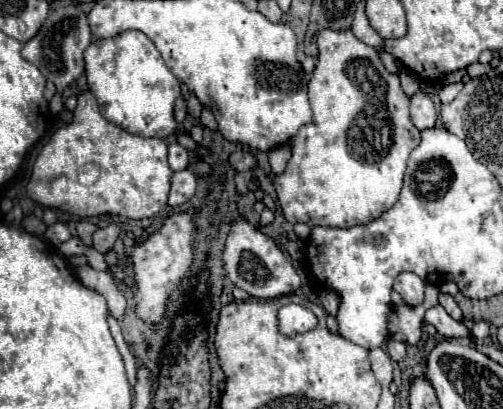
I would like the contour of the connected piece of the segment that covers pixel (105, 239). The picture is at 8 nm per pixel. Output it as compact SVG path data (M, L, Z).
M109 224L107 228L99 228L93 234L93 248L101 254L107 254L119 236L121 236L121 228L117 224Z

